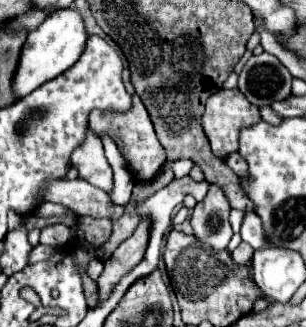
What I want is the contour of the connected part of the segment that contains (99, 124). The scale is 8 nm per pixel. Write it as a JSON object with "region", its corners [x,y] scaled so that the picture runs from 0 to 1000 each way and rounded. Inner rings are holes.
{"region":[[[438,294],[431,306],[438,306],[431,336],[418,336],[405,349],[301,336],[301,349],[294,349],[294,398],[314,416],[353,410],[379,434],[379,446],[386,446],[405,495],[412,495],[412,514],[425,520],[425,532],[438,538],[438,550],[477,563],[477,557],[503,550],[510,532],[523,526],[523,508],[536,508],[536,495],[542,495],[542,459],[523,440],[523,428],[510,422],[503,385],[490,373],[490,355],[484,355],[464,306],[451,294]]]}

